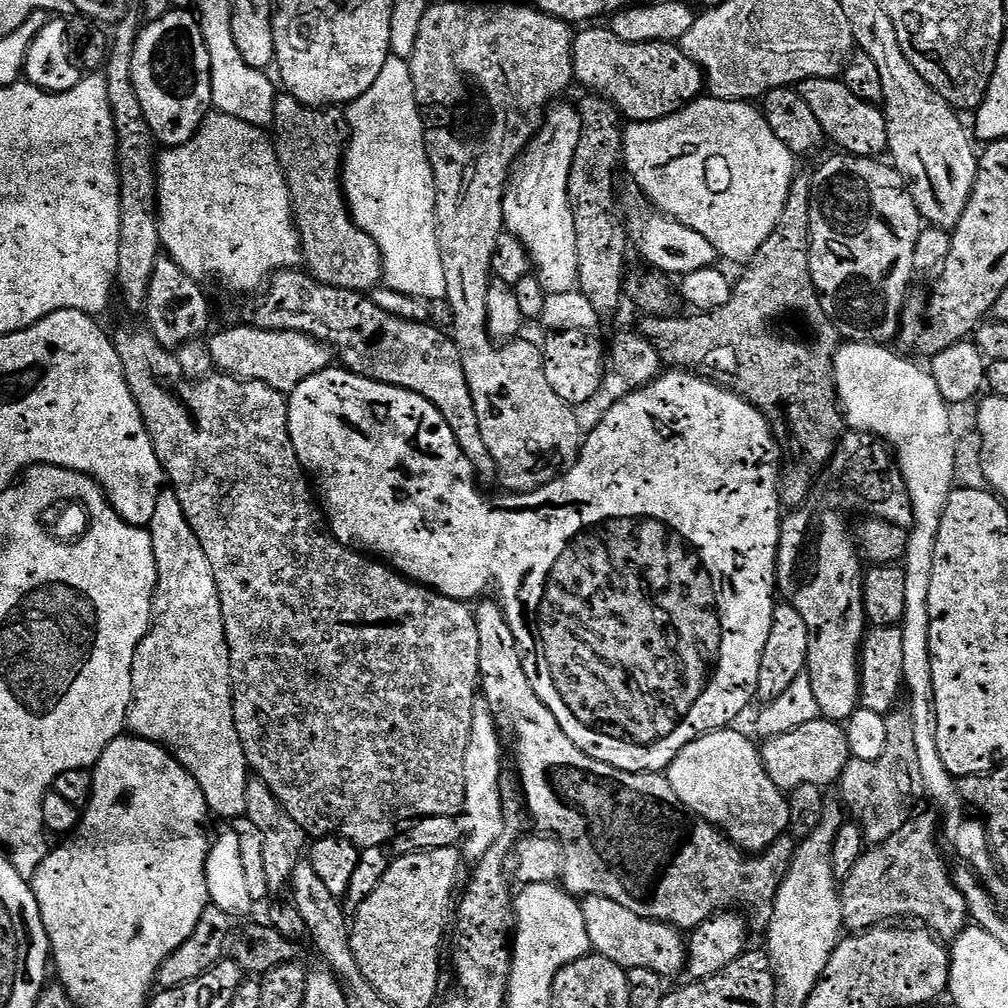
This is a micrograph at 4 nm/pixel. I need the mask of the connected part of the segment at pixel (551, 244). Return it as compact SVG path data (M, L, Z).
M556 102L544 113L544 123L536 137L529 142L520 157L511 177L508 191L504 194L504 222L509 233L513 232L524 243L526 251L532 255L534 273L548 294L571 292L577 287L578 274L578 238L574 230L574 214L568 201L568 183L572 160L576 157L578 142L582 134L580 109L575 103Z

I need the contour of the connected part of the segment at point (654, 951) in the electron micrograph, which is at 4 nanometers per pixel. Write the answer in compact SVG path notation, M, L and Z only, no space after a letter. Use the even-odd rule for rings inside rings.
M600 896L583 897L580 909L586 918L586 934L590 934L593 949L599 955L610 958L610 962L625 970L654 970L654 974L665 978L671 978L675 972L683 973L686 963L686 940L681 929L675 928L673 924L639 917L633 910L628 910L610 898Z

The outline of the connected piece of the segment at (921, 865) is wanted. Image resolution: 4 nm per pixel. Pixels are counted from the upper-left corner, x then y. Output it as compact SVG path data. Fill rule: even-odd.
M909 817L883 844L864 850L850 870L840 894L845 929L858 933L895 921L895 916L913 916L913 921L923 922L941 941L951 942L969 927L966 898L936 845L938 820L918 817Z

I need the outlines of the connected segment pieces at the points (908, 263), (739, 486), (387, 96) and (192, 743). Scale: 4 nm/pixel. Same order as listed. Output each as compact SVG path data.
M836 154L832 156L812 176L812 201L810 202L810 274L814 278L814 286L820 295L820 304L826 310L826 314L836 324L836 331L841 337L852 342L867 342L870 344L887 345L888 340L895 341L900 330L900 317L909 303L908 287L912 284L912 276L916 272L914 262L914 248L918 246L918 238L922 231L920 211L910 194L907 184L901 178L899 172L891 163L870 156L850 156Z
M330 366L306 378L306 382L299 384L287 397L288 433L292 445L300 465L314 481L315 491L324 495L322 511L337 542L350 550L363 550L387 562L401 576L461 602L475 601L475 596L486 591L488 583L493 580L500 595L496 595L498 603L517 639L526 677L530 686L534 686L534 694L538 694L550 714L554 714L558 726L562 726L566 738L570 738L578 750L623 772L663 773L687 744L707 732L717 732L737 723L735 720L756 696L758 670L762 666L766 638L770 638L770 626L778 603L776 559L782 523L782 449L774 429L759 409L731 389L697 371L668 371L657 376L651 384L629 391L629 396L622 397L597 422L596 429L583 437L575 464L549 484L532 492L513 495L512 504L516 508L508 508L505 512L480 493L483 491L472 473L472 463L466 454L462 454L454 430L446 426L446 418L442 418L426 398L405 388L372 380L369 376L359 376L343 366Z
M389 54L374 86L347 105L346 115L348 146L344 149L342 169L344 199L348 202L352 221L370 234L378 246L384 267L383 287L416 300L443 301L446 270L442 270L442 254L436 237L436 179L426 154L424 123L416 105L416 91L407 59Z
M161 491L150 525L154 562L158 566L156 593L152 599L152 625L146 638L130 656L130 707L127 731L166 749L198 782L213 817L235 822L246 810L248 759L234 722L230 650L222 618L222 602L210 570L210 558L198 542L175 492Z

